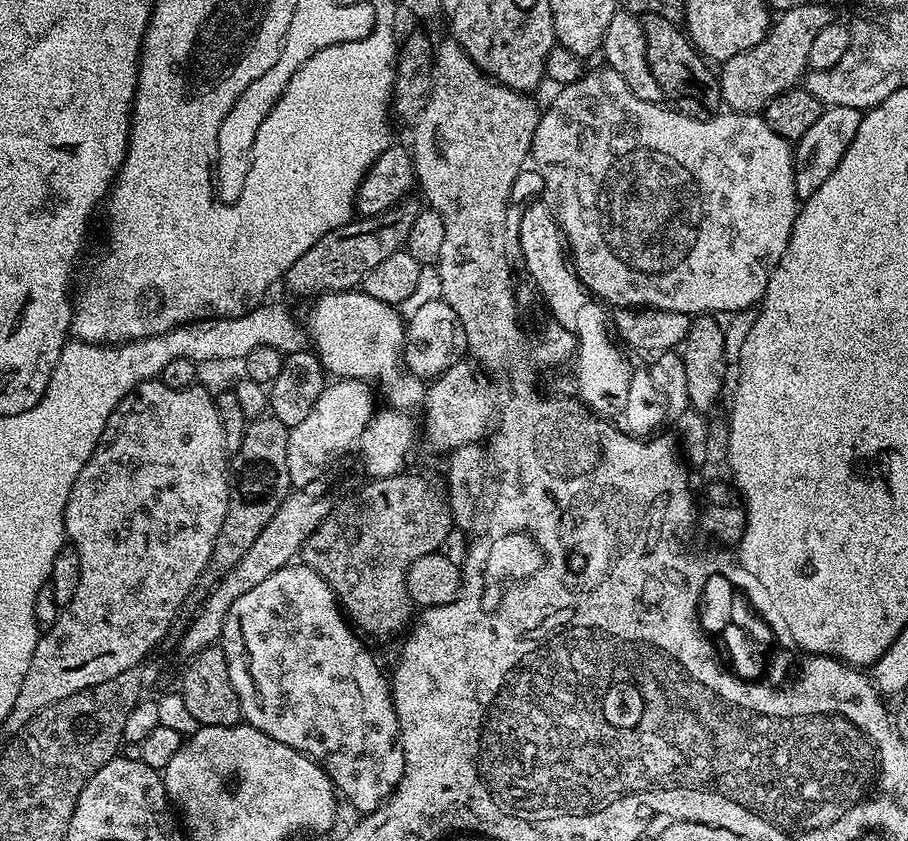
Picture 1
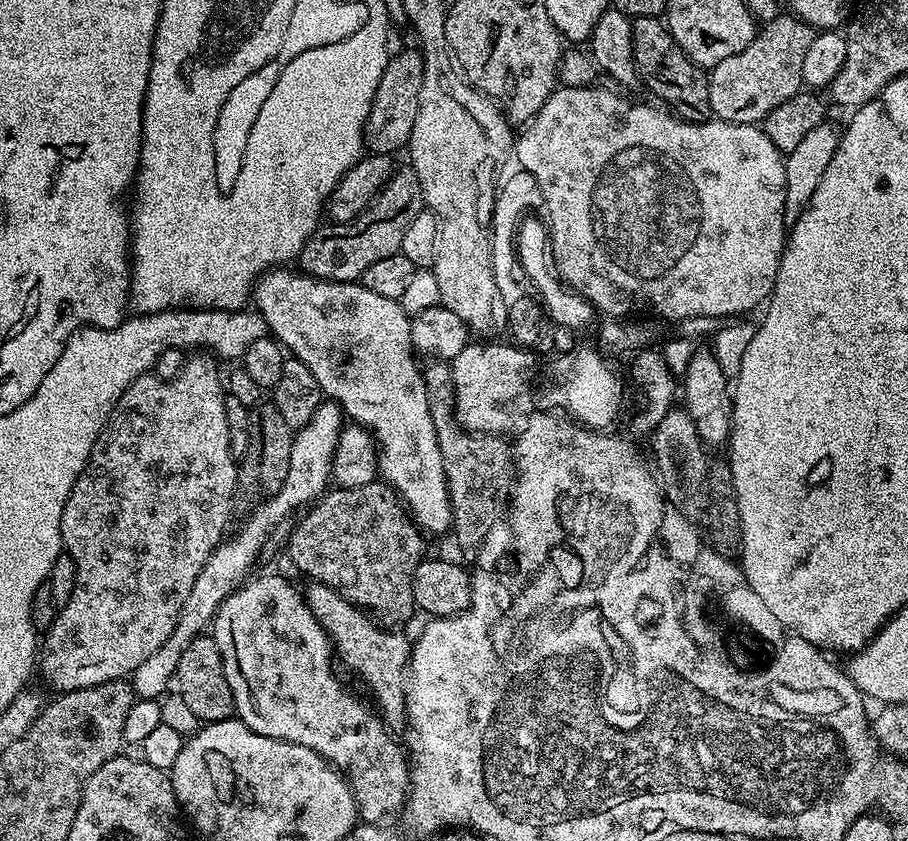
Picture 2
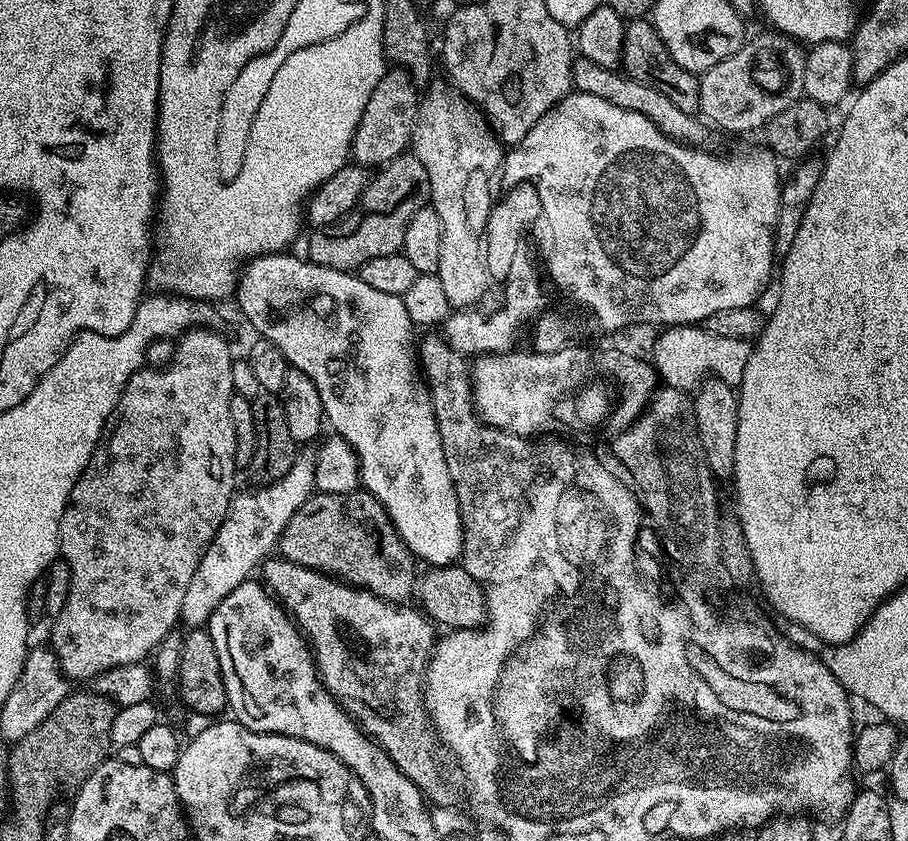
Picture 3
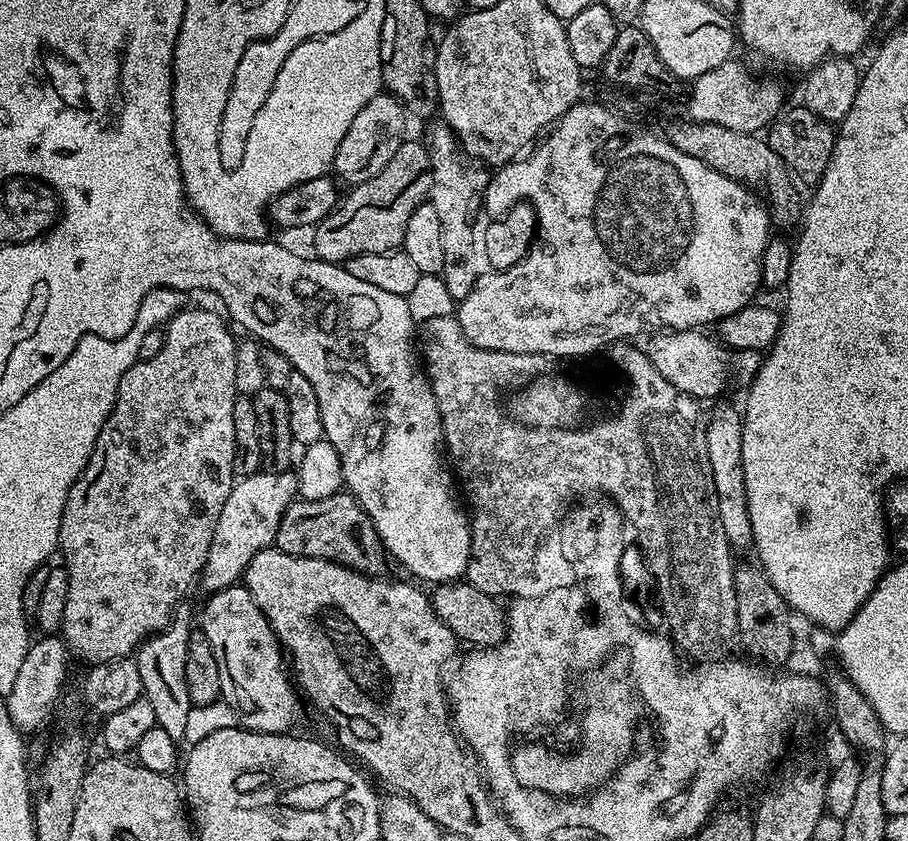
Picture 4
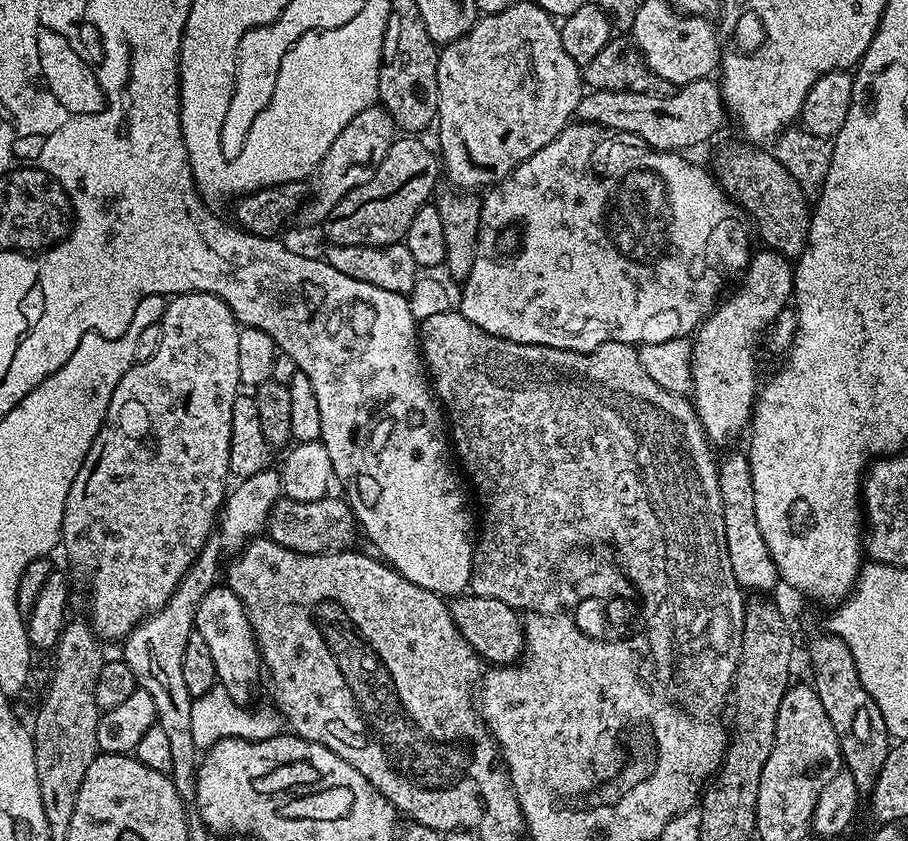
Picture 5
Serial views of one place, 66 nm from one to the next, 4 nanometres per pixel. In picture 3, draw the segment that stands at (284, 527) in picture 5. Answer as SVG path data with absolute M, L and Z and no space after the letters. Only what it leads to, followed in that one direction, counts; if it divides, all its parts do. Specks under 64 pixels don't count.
M357 490L346 494L326 494L316 492L305 504L286 522L286 530L282 530L278 552L281 557L298 566L313 568L315 572L327 572L344 581L353 584L355 588L364 588L373 592L378 598L389 600L392 604L407 601L408 595L413 595L418 584L418 561L411 550L400 541L396 527L390 522L386 510L366 491Z

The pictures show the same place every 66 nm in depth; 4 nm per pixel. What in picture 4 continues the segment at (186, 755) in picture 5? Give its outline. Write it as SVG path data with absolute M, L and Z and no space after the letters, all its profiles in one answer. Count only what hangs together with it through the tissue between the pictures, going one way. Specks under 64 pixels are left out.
M184 606L177 607L172 621L162 631L149 636L134 653L136 669L142 678L143 699L150 702L156 715L156 726L166 730L170 738L178 742L186 734L186 717L190 715L193 702L186 690L186 650L190 646L190 634L194 630L194 620L188 617Z

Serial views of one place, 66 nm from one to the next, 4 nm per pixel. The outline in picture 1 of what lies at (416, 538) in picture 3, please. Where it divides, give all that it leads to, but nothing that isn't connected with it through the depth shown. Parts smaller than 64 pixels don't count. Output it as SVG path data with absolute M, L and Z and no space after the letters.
M362 290L330 292L316 296L306 315L307 339L329 377L365 382L377 380L388 395L387 407L392 410L413 410L423 405L426 384L421 377L407 371L402 363L406 324L393 305L378 302L378 298L370 298L370 294Z

